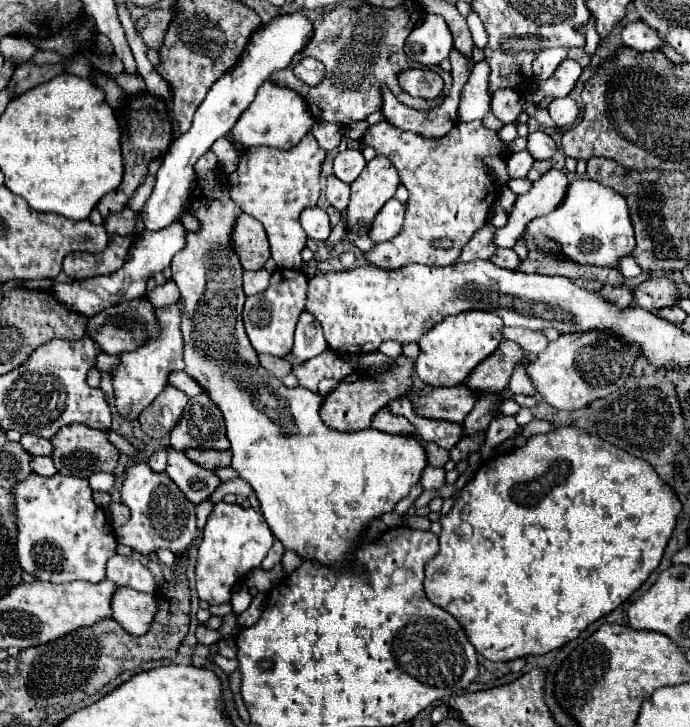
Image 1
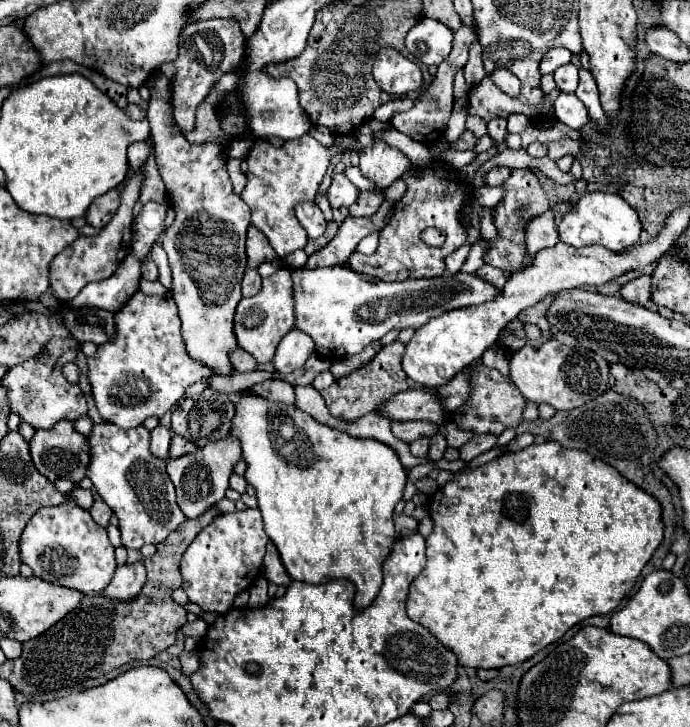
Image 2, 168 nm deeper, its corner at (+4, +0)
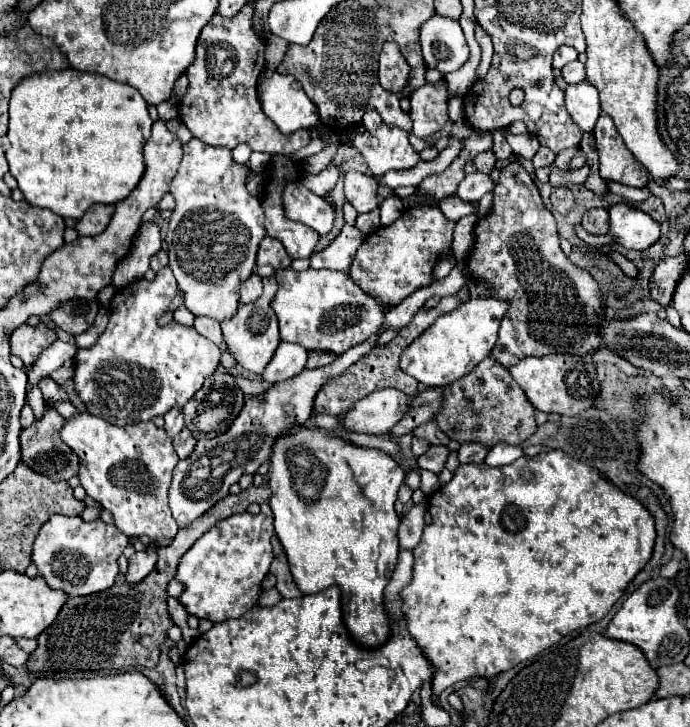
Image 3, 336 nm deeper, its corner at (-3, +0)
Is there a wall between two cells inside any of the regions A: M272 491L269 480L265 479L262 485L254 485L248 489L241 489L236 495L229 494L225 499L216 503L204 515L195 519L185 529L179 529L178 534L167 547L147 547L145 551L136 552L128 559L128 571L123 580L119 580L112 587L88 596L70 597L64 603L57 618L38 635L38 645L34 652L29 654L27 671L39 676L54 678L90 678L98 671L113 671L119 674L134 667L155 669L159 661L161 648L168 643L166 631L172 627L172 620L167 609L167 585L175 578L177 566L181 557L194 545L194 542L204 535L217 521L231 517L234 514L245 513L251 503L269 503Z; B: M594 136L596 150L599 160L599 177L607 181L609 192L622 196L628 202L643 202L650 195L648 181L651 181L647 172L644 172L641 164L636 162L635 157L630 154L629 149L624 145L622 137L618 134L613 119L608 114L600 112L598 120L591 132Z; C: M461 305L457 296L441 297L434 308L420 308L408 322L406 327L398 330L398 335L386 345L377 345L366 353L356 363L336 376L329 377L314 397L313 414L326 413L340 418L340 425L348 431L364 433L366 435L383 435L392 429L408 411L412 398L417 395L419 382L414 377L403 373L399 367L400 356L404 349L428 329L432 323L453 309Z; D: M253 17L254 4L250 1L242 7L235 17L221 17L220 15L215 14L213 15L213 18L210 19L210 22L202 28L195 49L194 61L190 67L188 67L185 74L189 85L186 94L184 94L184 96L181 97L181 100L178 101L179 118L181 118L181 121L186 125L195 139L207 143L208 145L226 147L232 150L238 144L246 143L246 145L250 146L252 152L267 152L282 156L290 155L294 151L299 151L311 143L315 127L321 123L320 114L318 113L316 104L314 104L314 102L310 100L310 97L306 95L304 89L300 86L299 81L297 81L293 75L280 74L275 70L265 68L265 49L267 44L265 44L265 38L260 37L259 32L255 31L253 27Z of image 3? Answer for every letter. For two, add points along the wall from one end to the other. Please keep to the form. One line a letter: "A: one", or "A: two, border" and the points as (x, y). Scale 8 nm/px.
A: two, border (157, 548), (157, 559), (153, 568), (140, 581), (130, 583), (122, 580)
B: two, border (607, 182), (612, 180), (630, 186), (646, 187)
C: two, border (412, 397), (402, 393), (396, 387), (381, 387), (360, 398), (338, 417)
D: two, border (265, 68), (256, 83), (256, 94), (263, 113), (286, 135), (302, 128), (312, 132)

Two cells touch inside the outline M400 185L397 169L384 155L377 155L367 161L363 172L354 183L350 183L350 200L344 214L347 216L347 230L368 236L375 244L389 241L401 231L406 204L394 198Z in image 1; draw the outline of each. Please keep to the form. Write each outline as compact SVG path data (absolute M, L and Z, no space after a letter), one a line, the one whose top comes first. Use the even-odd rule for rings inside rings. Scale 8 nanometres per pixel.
M377 155L371 161L367 161L363 172L357 177L354 183L350 183L350 200L344 214L347 216L347 230L368 236L368 226L371 226L372 219L382 211L389 199L394 198L397 186L400 185L397 169L393 163L384 155Z
M395 198L389 199L382 211L372 219L371 226L368 226L368 237L375 241L375 244L395 237L401 231L405 212L406 204Z

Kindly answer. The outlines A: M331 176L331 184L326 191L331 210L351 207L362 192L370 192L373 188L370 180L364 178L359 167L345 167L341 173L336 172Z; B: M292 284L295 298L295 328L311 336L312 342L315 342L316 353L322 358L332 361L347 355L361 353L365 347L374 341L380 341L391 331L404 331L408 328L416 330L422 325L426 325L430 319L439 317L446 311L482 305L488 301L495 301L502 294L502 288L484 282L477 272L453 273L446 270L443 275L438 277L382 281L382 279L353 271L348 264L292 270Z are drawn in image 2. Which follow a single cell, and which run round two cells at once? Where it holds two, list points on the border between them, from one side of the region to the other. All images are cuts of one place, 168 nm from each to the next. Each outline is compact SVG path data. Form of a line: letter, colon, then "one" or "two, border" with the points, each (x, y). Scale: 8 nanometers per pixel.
A: two, border (341, 172), (351, 182), (361, 192)
B: one

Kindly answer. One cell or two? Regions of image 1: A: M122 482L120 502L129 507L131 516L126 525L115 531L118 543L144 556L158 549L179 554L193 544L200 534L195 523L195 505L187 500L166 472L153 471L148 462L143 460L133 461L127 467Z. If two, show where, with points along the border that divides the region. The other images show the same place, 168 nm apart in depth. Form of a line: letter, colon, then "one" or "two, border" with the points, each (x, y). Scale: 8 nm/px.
A: one

